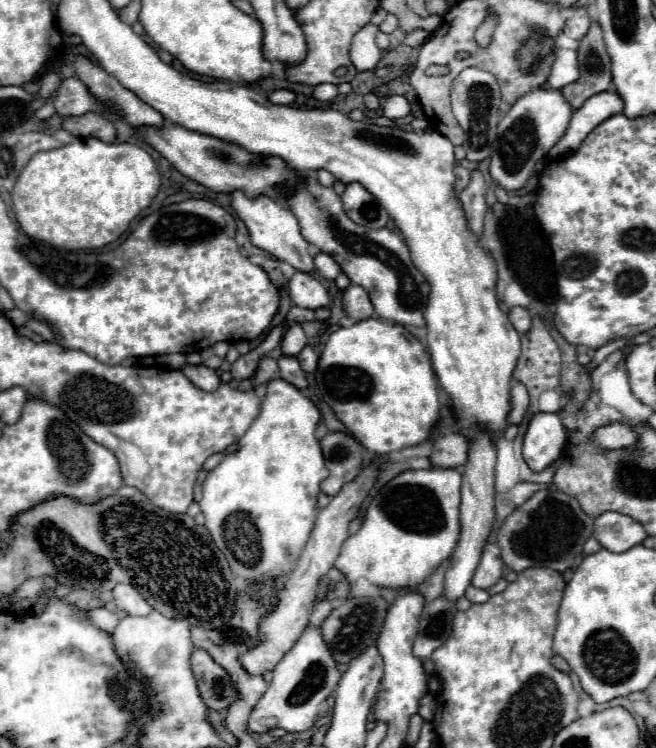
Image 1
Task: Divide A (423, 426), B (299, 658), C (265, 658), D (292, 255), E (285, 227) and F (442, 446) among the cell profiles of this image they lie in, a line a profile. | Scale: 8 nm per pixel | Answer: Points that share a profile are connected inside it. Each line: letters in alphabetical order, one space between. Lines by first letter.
A
B
C
D E
F

